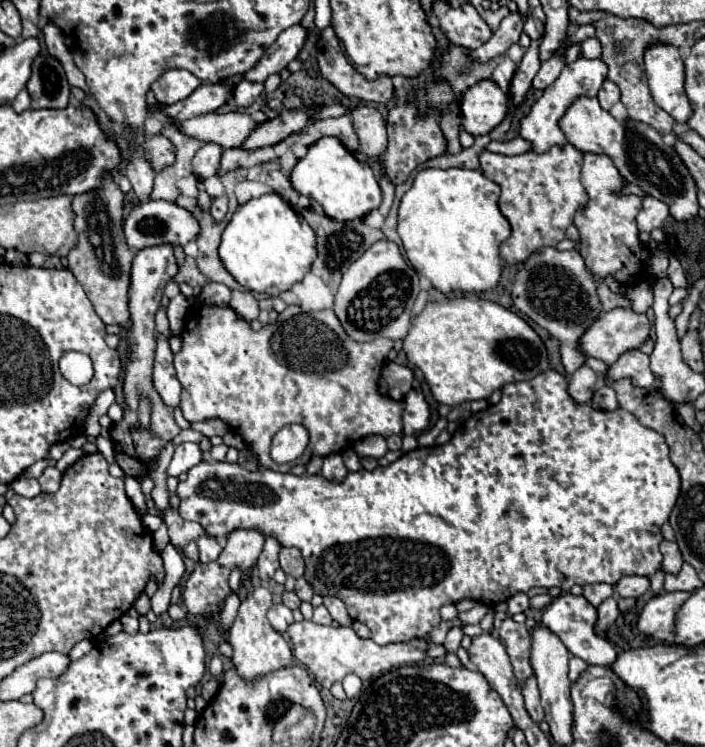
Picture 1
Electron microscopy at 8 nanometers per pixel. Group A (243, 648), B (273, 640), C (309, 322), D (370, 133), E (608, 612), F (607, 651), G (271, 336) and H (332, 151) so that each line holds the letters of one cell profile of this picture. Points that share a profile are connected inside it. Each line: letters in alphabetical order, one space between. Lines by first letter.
A B
C G
D
E
F
H

